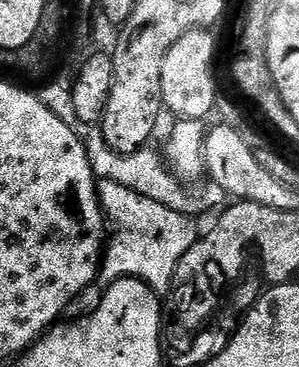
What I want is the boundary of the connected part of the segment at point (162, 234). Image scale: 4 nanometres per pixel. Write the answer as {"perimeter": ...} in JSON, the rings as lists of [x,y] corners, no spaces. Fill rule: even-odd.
{"perimeter":[[[101,180],[97,190],[110,233],[100,265],[99,283],[109,286],[123,277],[140,278],[154,294],[167,295],[182,256],[200,239],[197,221],[116,182]]]}

